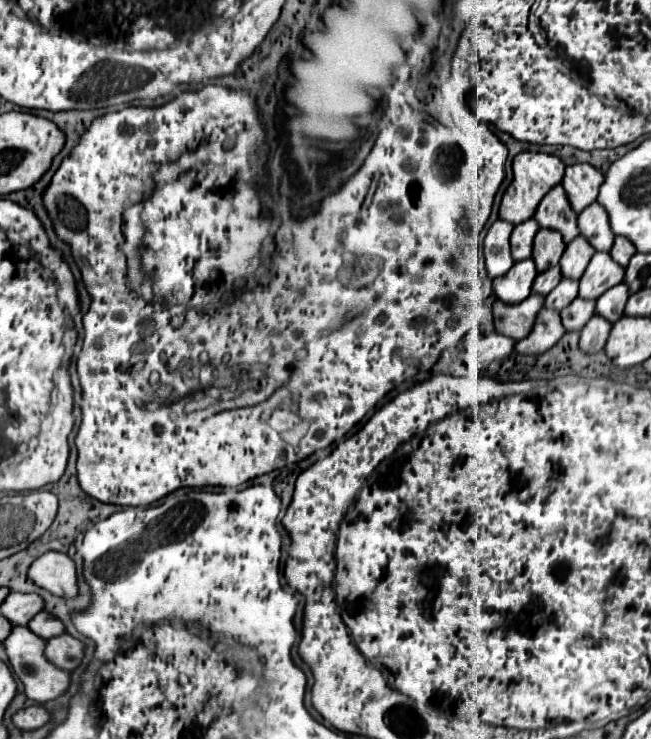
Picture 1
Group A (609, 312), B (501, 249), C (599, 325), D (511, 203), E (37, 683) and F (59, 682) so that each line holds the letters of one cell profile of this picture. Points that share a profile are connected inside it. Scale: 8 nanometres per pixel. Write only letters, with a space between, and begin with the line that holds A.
A
B
C
D
E F

